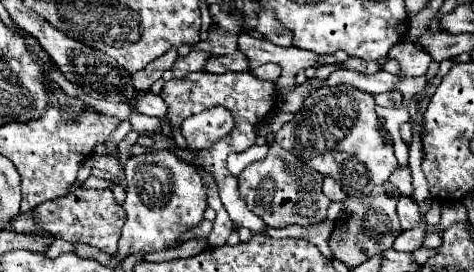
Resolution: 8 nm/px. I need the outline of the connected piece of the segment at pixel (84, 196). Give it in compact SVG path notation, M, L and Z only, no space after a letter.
M79 186L67 196L43 202L35 214L39 214L39 226L57 238L69 240L73 244L89 244L111 256L117 254L121 226L125 224L125 210L115 202L111 190L91 190Z

